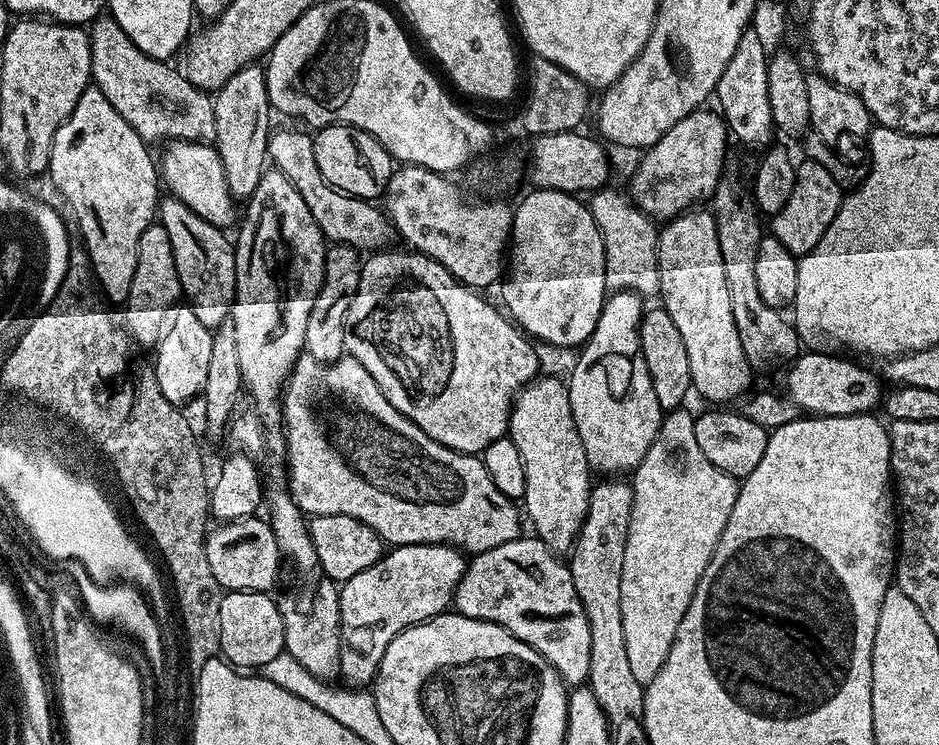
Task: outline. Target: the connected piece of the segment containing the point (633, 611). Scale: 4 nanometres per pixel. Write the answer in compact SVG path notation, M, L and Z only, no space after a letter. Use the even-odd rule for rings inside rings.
M684 406L671 409L661 419L660 433L654 438L650 450L646 450L646 458L642 458L642 462L630 476L632 509L630 510L630 526L626 534L626 558L622 558L622 626L626 630L626 654L630 661L630 671L634 673L634 678L638 678L638 682L645 686L651 683L658 674L658 670L662 670L662 666L670 654L670 646L674 646L678 626L682 622L682 618L694 598L694 590L722 538L722 530L726 530L726 522L730 522L730 510L734 510L734 502L740 493L741 481L735 476L718 470L718 466L710 463L706 454L702 454L702 450L698 450L698 440L694 438L694 416L686 409L687 407Z

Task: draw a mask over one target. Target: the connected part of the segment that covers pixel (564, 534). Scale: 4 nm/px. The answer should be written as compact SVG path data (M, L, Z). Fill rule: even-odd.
M543 376L516 393L508 414L507 435L518 446L518 454L522 454L522 466L526 470L522 508L527 523L528 520L532 523L531 531L549 550L568 554L586 518L594 484L588 481L588 459L574 426L568 385L561 377L559 380L556 376Z

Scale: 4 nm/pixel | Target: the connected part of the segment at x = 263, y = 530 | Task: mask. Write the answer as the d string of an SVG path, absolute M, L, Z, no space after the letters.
M255 515L240 520L229 520L221 523L218 528L207 533L204 545L206 546L206 562L210 562L210 571L214 578L218 578L221 589L229 592L266 592L271 593L276 579L280 576L282 557L280 547L272 533L272 526L267 519L258 520Z

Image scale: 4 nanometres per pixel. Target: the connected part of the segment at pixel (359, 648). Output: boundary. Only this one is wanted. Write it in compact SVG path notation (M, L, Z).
M401 544L393 547L391 550L385 551L380 557L378 563L370 566L366 570L362 570L362 574L354 574L354 578L343 581L339 585L340 589L340 676L343 683L348 686L368 686L376 679L376 671L382 662L382 654L386 654L386 646L390 646L390 642L394 642L394 638L398 638L398 634L402 634L402 630L413 628L414 625L420 624L424 620L429 620L432 616L438 616L442 612L449 611L450 605L453 603L456 595L456 587L462 578L466 567L465 553L460 549L452 547L451 544Z

